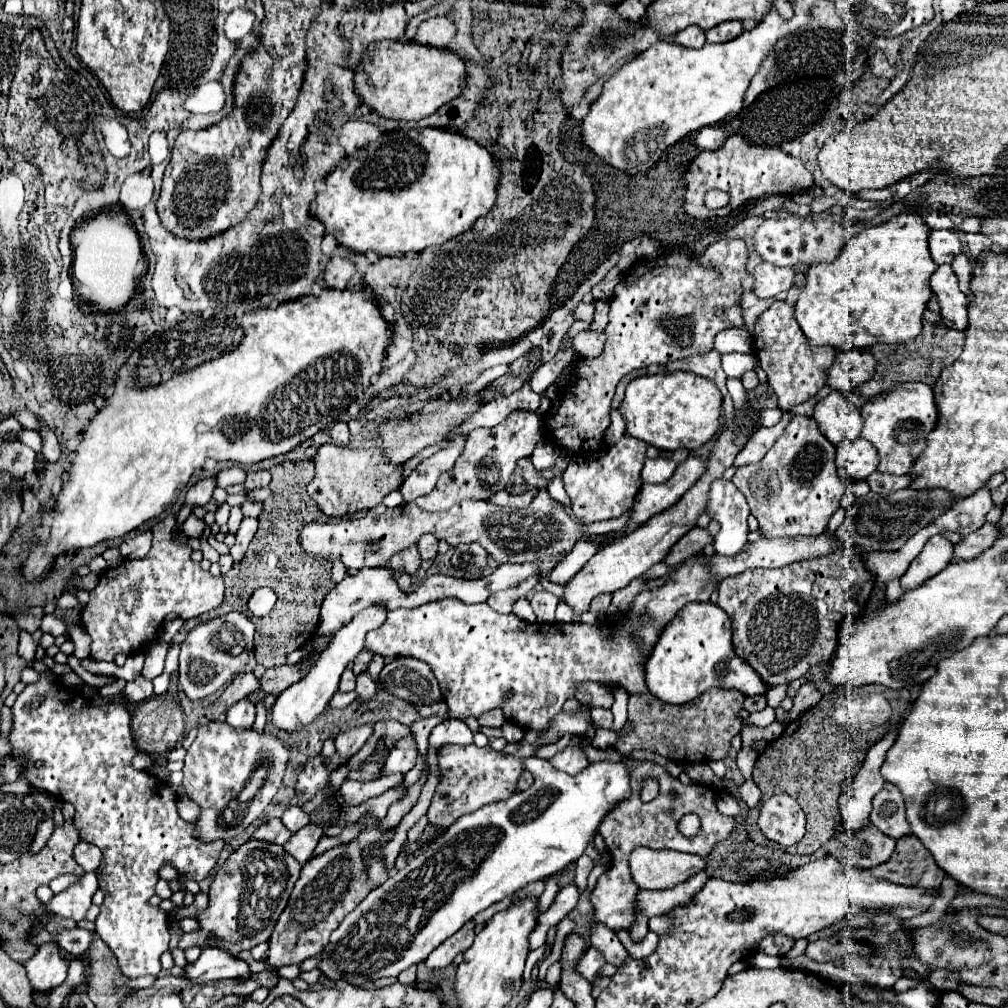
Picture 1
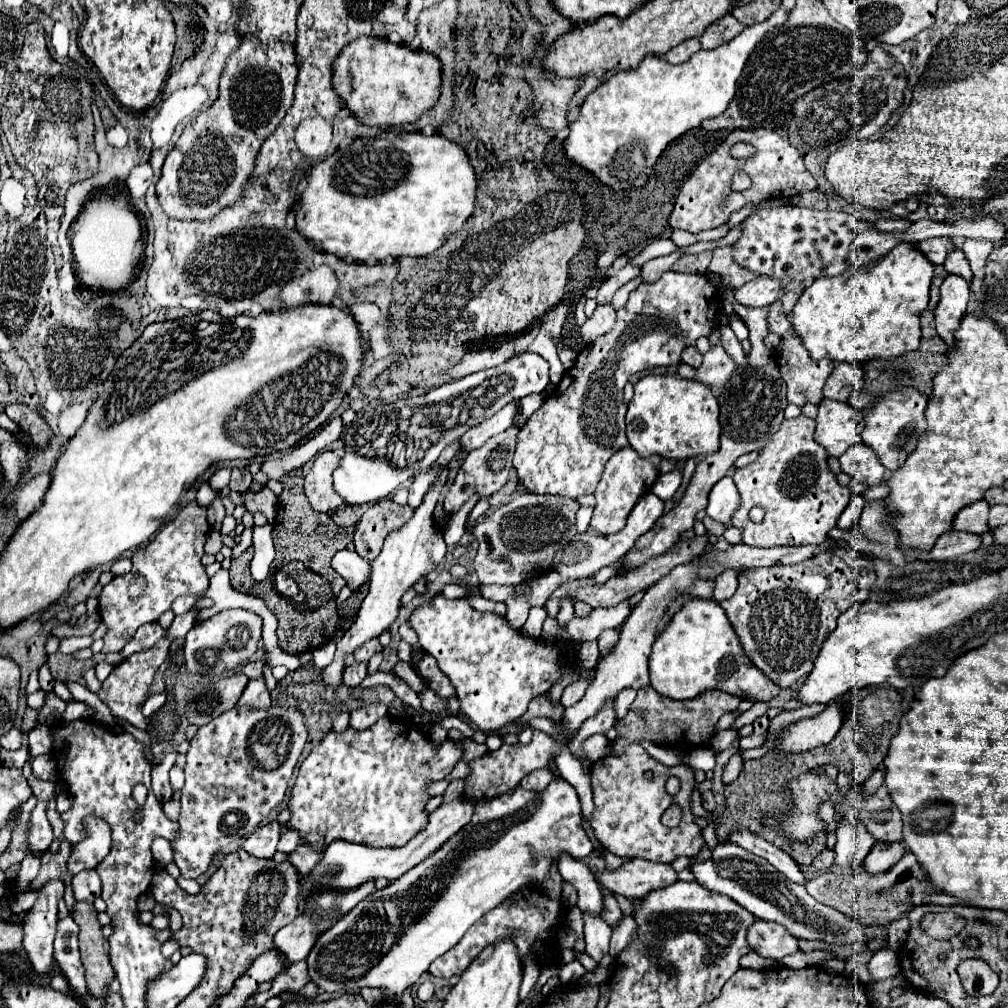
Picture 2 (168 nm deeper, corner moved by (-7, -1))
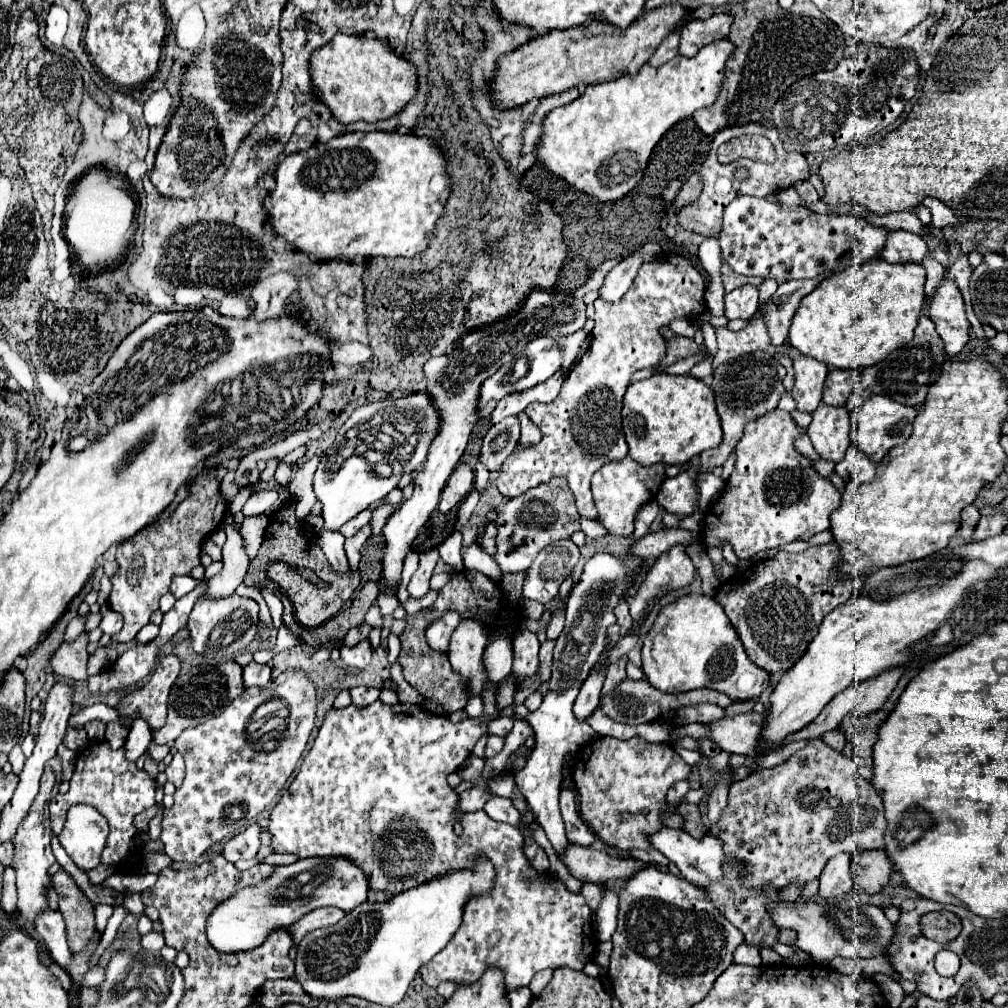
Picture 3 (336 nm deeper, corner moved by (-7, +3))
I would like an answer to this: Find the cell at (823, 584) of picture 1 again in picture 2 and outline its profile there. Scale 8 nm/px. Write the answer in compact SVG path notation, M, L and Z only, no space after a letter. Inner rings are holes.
M840 545L798 563L748 569L738 577L736 593L722 601L748 659L776 685L792 687L804 679L816 661L836 619L850 607L860 607L876 583L874 563Z

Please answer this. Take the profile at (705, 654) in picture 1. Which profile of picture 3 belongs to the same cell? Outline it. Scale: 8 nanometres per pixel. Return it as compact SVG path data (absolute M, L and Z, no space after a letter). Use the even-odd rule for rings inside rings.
M688 593L660 609L644 639L642 671L652 687L668 693L708 687L728 695L732 701L746 701L758 699L768 687L768 671L748 659L724 609L714 597L698 593Z

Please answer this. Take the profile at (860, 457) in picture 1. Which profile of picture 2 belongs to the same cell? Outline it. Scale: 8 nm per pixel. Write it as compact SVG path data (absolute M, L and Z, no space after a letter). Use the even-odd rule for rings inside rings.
M862 441L848 447L848 451L840 457L840 465L844 473L864 487L878 485L886 475L886 467L880 463L876 451L866 447Z

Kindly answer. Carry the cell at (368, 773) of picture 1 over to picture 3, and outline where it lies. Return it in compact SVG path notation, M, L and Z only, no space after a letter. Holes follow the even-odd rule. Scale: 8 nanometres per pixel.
M485 668L480 669L480 689L482 693L476 696L483 701L482 715L468 717L460 723L452 723L448 715L436 715L412 703L386 705L378 699L368 707L332 707L324 717L300 771L272 809L266 831L272 835L270 847L274 853L294 853L298 857L344 857L366 873L368 889L384 891L388 895L398 895L440 875L472 869L480 857L490 859L496 871L494 887L488 893L474 895L466 901L462 925L444 951L420 967L420 975L428 987L438 987L442 981L472 985L484 971L496 967L504 973L506 991L514 991L526 987L540 969L568 965L574 971L582 971L586 963L594 961L596 939L592 931L592 911L582 893L572 893L562 879L550 873L538 873L528 863L522 847L524 837L518 827L492 821L484 811L458 811L460 797L446 783L446 777L464 765L476 741L482 735L488 735L488 723L500 717L495 705L496 684L488 679ZM454 823L462 823L462 837L454 833Z

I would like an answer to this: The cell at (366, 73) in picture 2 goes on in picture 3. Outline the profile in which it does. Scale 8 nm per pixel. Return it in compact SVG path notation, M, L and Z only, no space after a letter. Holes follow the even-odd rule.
M336 33L312 55L310 77L320 101L330 109L338 123L372 123L388 119L394 115L394 111L400 111L400 107L414 99L418 89L416 69L412 63L398 57L380 39L370 39L364 35Z

